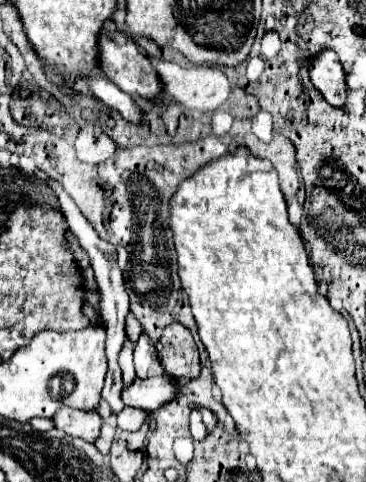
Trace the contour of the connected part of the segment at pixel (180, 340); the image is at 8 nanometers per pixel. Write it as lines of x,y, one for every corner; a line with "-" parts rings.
173,322
163,330
163,336
159,338
159,358
165,374
173,380
191,380
199,374
197,346
191,332
179,322

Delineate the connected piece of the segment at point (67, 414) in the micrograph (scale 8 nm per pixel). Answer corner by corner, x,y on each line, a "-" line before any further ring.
61,408
55,418
55,428
63,430
69,436
83,438
87,442
95,442
101,434
101,416
97,412
81,412
73,408

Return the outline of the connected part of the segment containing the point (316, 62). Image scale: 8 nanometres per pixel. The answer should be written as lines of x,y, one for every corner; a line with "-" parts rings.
325,50
309,64
309,74
313,86
323,94
323,98
335,106
345,106
347,100
347,72
343,70
343,64
339,62
339,56
335,52

